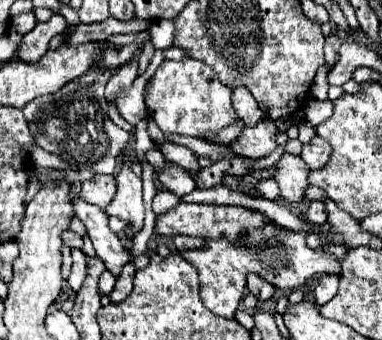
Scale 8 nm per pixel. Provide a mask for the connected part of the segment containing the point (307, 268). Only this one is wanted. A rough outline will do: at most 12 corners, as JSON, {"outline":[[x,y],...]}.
{"outline":[[252,230],[240,244],[210,240],[194,256],[200,298],[234,318],[246,274],[294,290],[340,274],[304,232]]}

